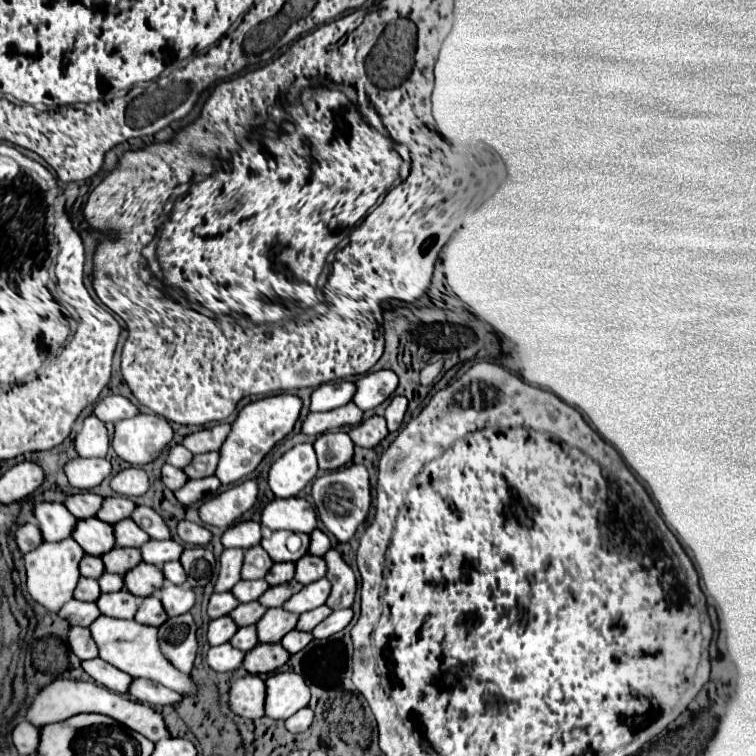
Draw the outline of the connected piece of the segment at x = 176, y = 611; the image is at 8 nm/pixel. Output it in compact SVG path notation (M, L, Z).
M162 584L162 588L158 590L158 598L160 598L164 610L168 612L168 616L180 616L180 614L188 612L196 600L192 590L180 588L176 584Z

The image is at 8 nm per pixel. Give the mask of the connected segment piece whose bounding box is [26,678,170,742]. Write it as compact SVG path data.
M66 678L52 680L50 684L42 686L40 692L36 692L32 704L28 706L26 720L30 724L34 724L34 726L40 726L40 724L56 722L56 720L66 720L68 716L74 716L76 712L98 712L98 714L110 716L110 718L118 720L120 724L132 728L134 732L146 736L152 742L170 736L166 726L164 726L164 720L162 720L160 712L152 710L148 704L134 702L134 700L130 700L126 696L120 696L120 694L96 684L94 680L88 680L88 682L84 682L84 680L66 680Z

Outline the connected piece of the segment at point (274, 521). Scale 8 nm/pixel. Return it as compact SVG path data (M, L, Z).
M274 498L260 512L260 526L270 530L312 532L316 528L316 512L312 504L300 498Z

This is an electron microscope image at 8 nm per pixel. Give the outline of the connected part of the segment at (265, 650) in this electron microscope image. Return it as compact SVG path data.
M256 644L244 654L242 668L250 674L270 674L284 666L290 654L280 644Z

